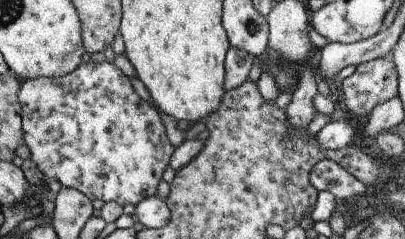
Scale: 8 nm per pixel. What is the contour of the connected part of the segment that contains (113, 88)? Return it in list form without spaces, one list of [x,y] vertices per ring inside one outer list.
[[[92,61],[80,63],[74,70],[61,77],[38,77],[32,80],[21,82],[18,89],[17,100],[21,106],[21,128],[24,143],[30,152],[30,159],[43,174],[47,181],[56,180],[62,187],[78,190],[88,198],[88,200],[114,201],[121,206],[140,202],[143,198],[151,197],[156,193],[156,185],[161,180],[164,168],[169,165],[170,156],[174,152],[174,147],[170,144],[164,133],[164,125],[160,119],[160,114],[153,106],[143,101],[136,95],[130,84],[130,79],[124,76],[113,63],[108,61],[95,64]]]

